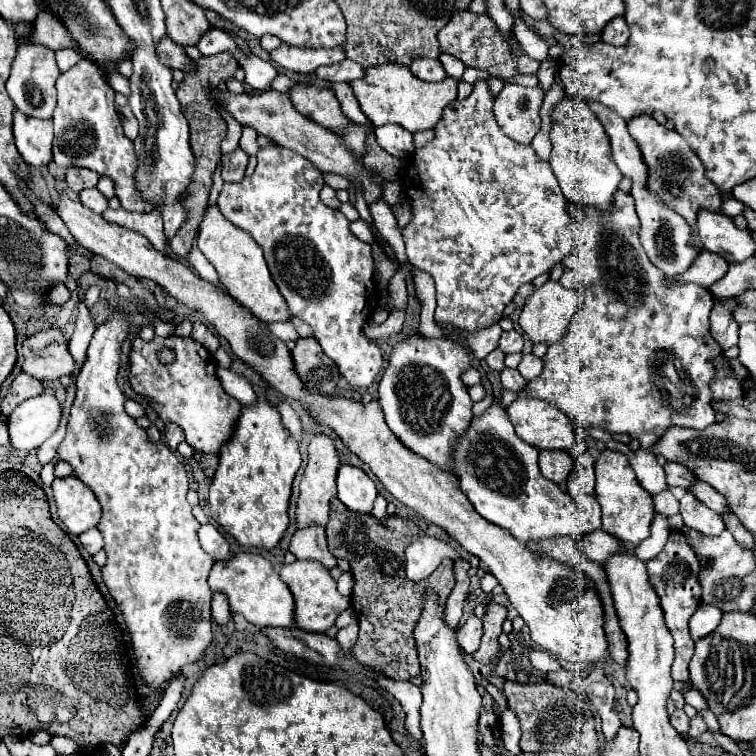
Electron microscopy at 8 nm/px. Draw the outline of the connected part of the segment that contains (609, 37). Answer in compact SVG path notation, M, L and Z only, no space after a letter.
M616 16L614 20L610 20L610 24L606 24L602 32L602 42L612 46L624 46L628 42L628 36L630 36L630 30L624 16Z

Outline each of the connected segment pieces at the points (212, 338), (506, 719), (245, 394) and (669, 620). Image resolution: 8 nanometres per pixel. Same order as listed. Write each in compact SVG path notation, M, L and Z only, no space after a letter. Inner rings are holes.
M194 322L194 330L192 330L192 338L196 342L200 342L208 352L216 354L216 350L220 348L220 342L218 342L218 336L210 330L210 326L206 326L204 322Z
M506 710L500 718L500 724L502 724L502 740L504 740L504 746L510 754L514 752L520 752L520 746L518 746L518 740L520 740L520 724L514 716L514 712Z
M218 368L218 378L220 378L224 390L226 390L230 396L234 396L244 408L256 404L258 396L254 394L254 390L252 390L252 386L248 384L246 378L238 376L238 374L232 372L232 370L224 370L224 368Z
M672 532L664 550L646 562L648 574L650 574L650 584L654 586L658 598L660 598L660 606L664 610L664 618L666 618L666 626L674 636L675 657L671 668L671 675L675 682L685 682L690 678L688 672L688 662L694 654L694 640L690 636L688 630L688 620L690 616L696 612L698 604L700 604L700 596L702 596L702 586L698 582L698 574L700 574L700 562L694 554L694 550L686 544L686 538L680 532Z

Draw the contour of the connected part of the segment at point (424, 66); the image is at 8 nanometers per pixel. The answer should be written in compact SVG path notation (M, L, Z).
M418 58L410 64L410 70L416 78L422 78L426 82L440 82L446 78L446 72L438 60L432 58Z

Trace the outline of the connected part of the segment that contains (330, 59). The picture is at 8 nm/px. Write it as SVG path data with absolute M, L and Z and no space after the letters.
M282 44L276 50L270 52L270 60L282 68L294 70L294 72L302 72L302 74L310 74L320 66L328 66L328 64L340 64L342 60L346 60L346 52L344 48L332 48L332 50L308 50L308 48L296 48L296 46L288 46Z

